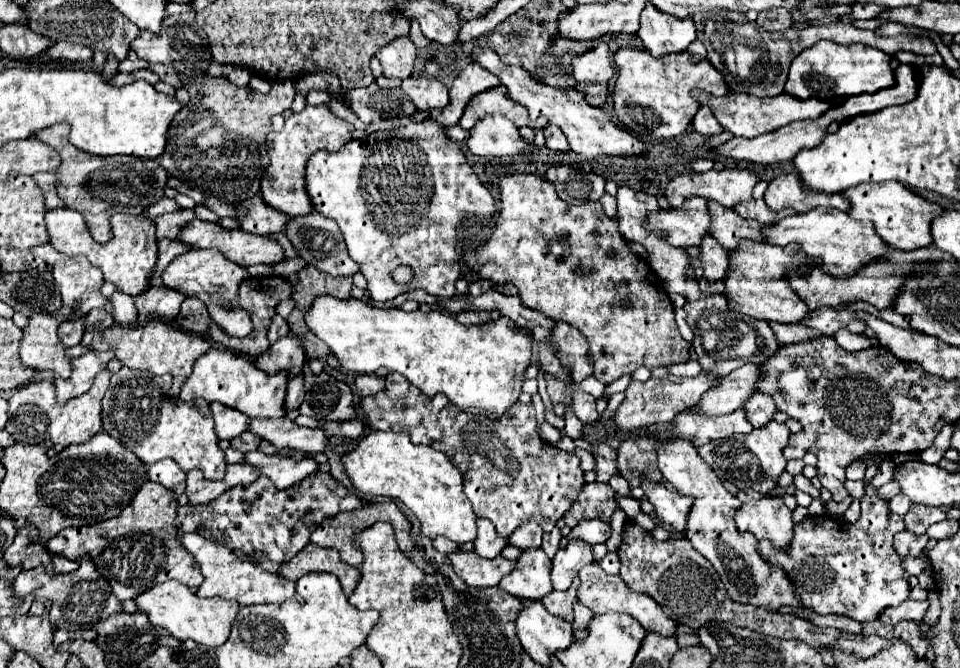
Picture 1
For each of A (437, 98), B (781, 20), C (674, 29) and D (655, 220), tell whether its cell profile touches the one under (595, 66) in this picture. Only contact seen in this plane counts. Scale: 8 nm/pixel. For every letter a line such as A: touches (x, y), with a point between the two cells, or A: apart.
A: apart
B: apart
C: apart
D: apart

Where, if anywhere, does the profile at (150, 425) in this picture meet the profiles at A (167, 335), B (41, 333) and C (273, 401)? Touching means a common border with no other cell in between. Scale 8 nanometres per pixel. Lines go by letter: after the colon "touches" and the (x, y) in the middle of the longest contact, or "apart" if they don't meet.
A: touches (157, 375)
B: apart
C: touches (193, 400)

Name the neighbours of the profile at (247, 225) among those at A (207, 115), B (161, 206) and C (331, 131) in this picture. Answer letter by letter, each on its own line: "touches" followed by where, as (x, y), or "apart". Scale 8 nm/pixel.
A: touches (247, 199)
B: apart
C: touches (273, 207)

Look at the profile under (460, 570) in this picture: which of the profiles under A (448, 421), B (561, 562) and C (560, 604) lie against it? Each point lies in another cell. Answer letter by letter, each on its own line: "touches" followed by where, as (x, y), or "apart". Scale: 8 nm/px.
A: apart
B: apart
C: apart

